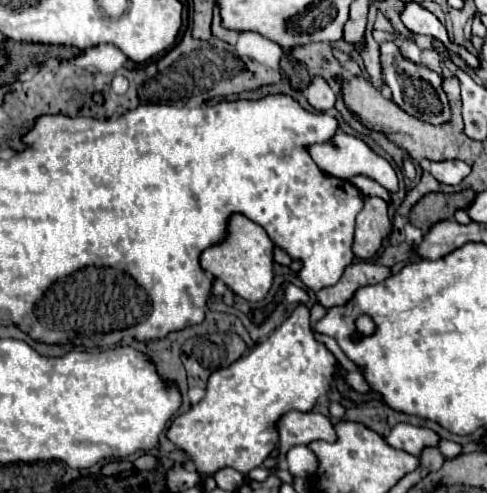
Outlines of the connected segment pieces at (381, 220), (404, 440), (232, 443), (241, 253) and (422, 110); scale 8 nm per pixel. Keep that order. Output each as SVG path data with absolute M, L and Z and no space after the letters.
M365 196L365 206L357 214L353 254L365 260L373 258L381 248L381 242L387 238L389 228L391 220L385 200L377 196Z
M397 424L393 426L391 434L385 438L389 446L403 450L413 456L421 456L423 448L427 446L439 446L441 436L433 432L431 428L421 428L421 426L411 426L411 424Z
M297 306L265 342L253 346L247 356L231 366L211 374L205 398L171 422L167 438L185 452L201 476L215 474L225 466L247 474L273 452L277 444L273 424L279 416L287 410L309 412L317 398L329 392L335 364L333 354L313 338L309 308Z
M231 214L223 240L203 250L199 262L205 272L223 280L237 296L251 302L261 300L273 284L273 242L261 226L243 214Z
M383 40L379 44L379 60L381 60L381 78L383 84L391 90L393 102L411 114L413 118L425 120L429 124L443 124L451 118L451 106L449 98L441 86L443 78L435 70L427 68L421 62L411 62L401 54L401 44L399 40Z

